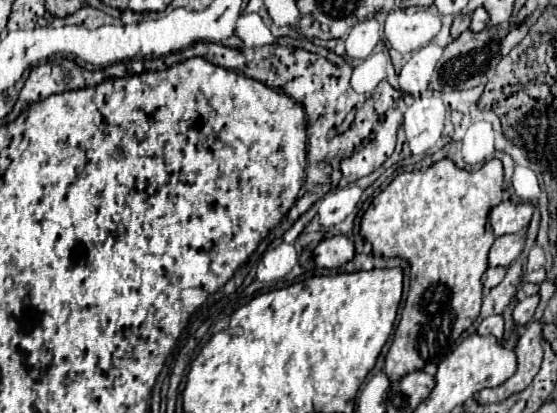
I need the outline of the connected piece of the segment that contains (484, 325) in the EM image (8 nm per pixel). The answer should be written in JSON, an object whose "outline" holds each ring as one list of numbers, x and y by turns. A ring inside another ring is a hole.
{"outline":[[502,315,486,317,486,319,480,323,478,333,480,333,480,335,494,335,494,337,500,341,500,339,502,339,502,333,504,333,504,321,502,321]]}

